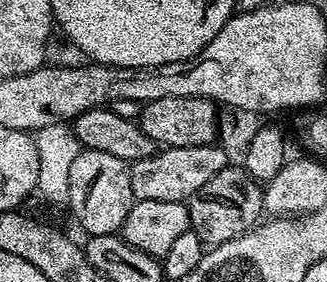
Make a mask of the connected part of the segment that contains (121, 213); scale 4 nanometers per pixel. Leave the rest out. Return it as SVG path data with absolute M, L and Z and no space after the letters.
M82 149L72 161L67 208L77 217L86 235L116 234L123 220L127 220L127 212L131 212L135 201L131 192L129 167L130 163L119 160L119 156L87 149Z

